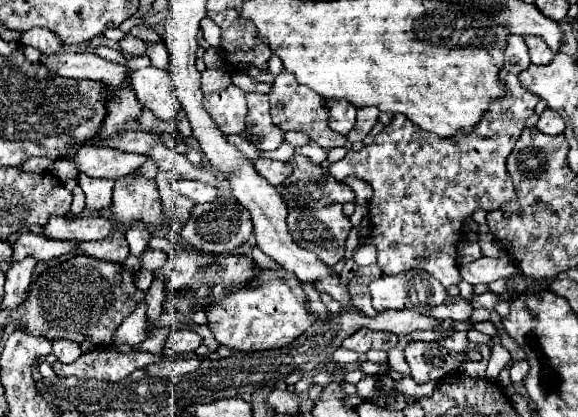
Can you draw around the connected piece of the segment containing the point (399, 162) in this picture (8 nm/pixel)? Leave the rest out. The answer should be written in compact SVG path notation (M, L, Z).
M520 35L506 37L506 49L504 49L504 65L500 69L500 83L504 95L494 99L490 103L490 109L482 115L480 123L474 127L472 133L454 135L448 139L442 139L434 133L426 133L420 127L414 127L410 119L404 115L394 115L390 125L374 137L372 145L364 145L360 151L350 149L344 159L330 163L330 173L340 181L350 175L366 181L374 189L374 197L370 203L370 221L372 221L372 233L368 243L376 245L378 249L378 265L386 275L398 275L408 269L424 269L436 279L440 279L446 287L452 283L460 283L458 273L458 247L464 243L462 227L466 221L474 215L478 207L486 211L500 209L504 203L518 199L516 189L510 181L510 175L506 171L506 159L512 153L516 139L520 137L526 119L534 113L534 107L538 103L538 95L530 93L522 87L518 81L520 71L524 71L530 65L526 43Z

